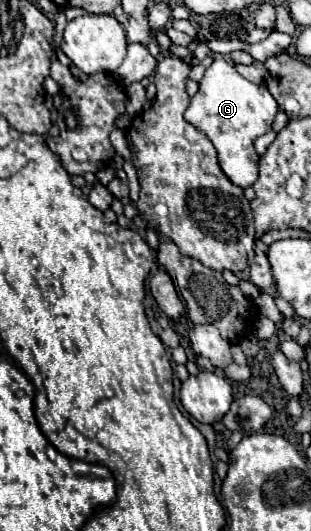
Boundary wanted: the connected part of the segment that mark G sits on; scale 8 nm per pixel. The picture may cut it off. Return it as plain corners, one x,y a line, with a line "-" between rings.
222,56
214,58
198,86
200,88
192,98
184,118
212,140
218,152
220,168
230,178
230,182
240,188
252,186
258,178
258,154
254,150
254,140
272,128
272,120
278,112
276,100
266,86
242,78
236,72
236,66

